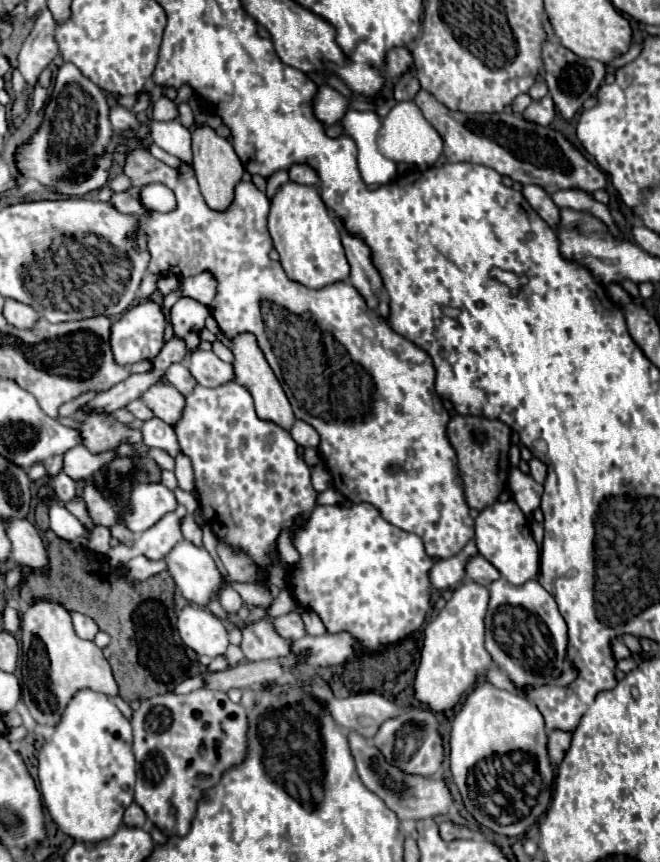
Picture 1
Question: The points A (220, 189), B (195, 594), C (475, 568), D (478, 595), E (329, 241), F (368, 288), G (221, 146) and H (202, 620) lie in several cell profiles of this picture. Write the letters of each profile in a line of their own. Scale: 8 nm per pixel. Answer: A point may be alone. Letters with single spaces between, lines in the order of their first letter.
A G
B
C
D
E
F
H

